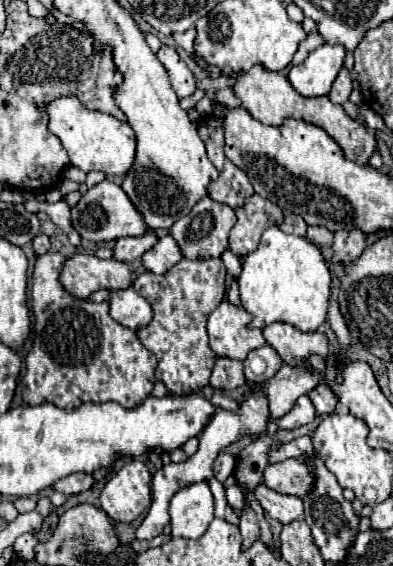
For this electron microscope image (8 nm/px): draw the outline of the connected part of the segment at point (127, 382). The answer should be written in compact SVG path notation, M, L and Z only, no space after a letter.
M46 253L36 259L32 273L34 339L26 355L26 373L20 377L26 405L52 403L60 409L74 409L84 401L138 405L154 387L156 357L138 341L136 331L118 325L110 317L110 305L78 299L64 289L60 273L66 257Z

